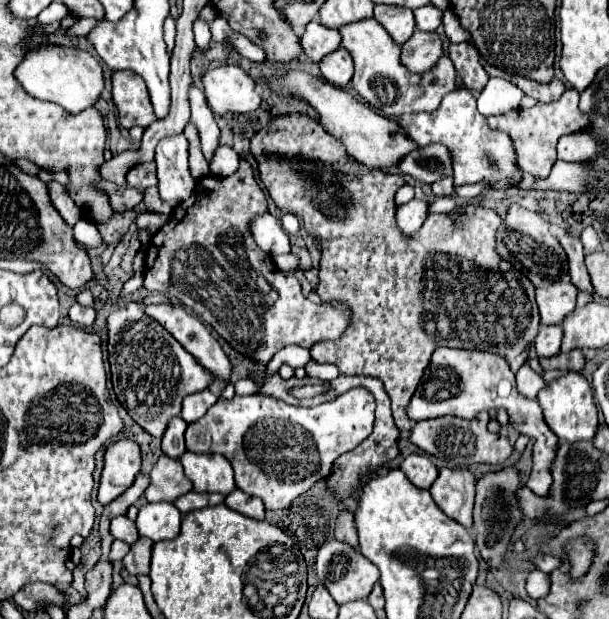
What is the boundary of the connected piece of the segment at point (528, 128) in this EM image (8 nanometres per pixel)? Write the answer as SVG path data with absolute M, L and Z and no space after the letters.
M569 88L563 92L563 96L559 100L555 100L551 104L537 102L529 110L521 110L521 112L513 110L503 116L487 116L487 124L491 124L491 128L495 128L499 132L507 132L511 136L511 140L515 144L517 164L525 172L529 172L535 178L545 178L557 160L557 154L555 154L557 140L563 134L577 132L589 124L589 118L577 108L577 104L579 104L579 92Z

